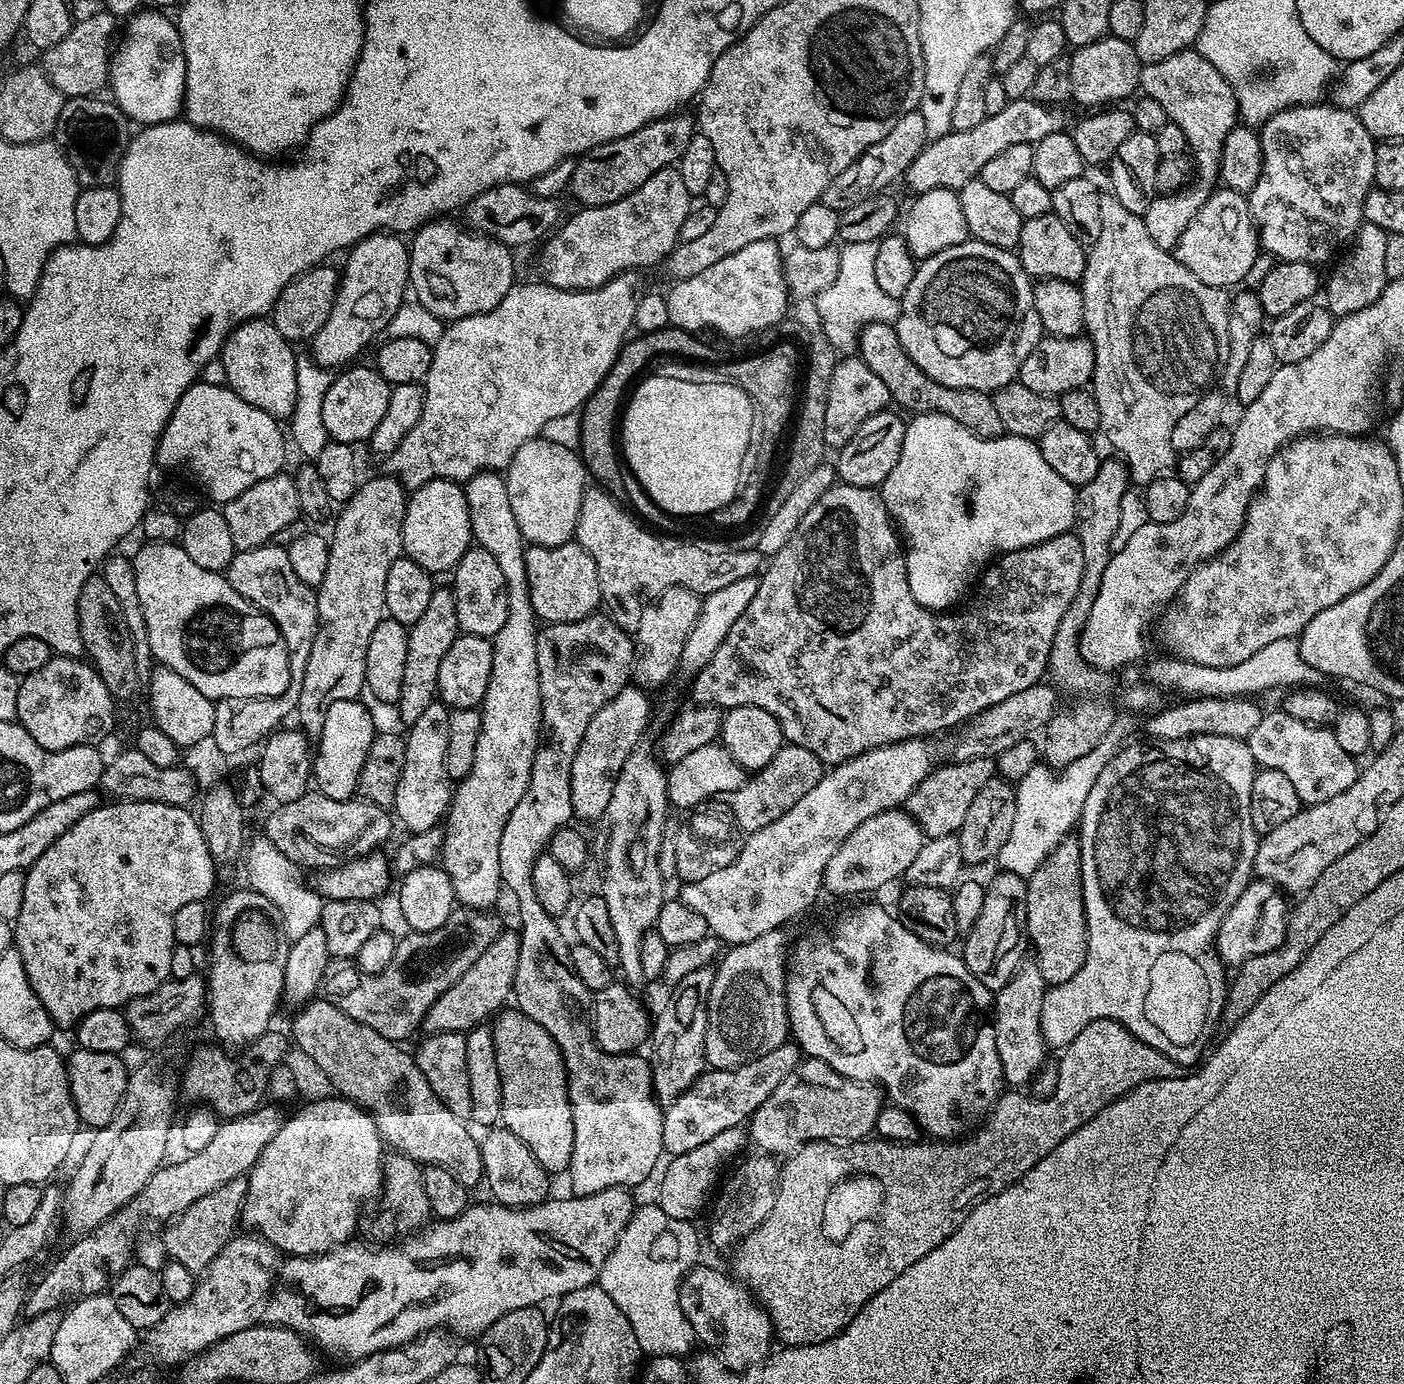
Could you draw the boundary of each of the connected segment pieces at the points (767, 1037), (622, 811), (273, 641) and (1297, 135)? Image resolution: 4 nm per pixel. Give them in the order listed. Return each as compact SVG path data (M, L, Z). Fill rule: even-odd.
M775 928L754 942L731 945L715 965L706 1014L704 1062L709 1069L737 1068L789 1039L788 974L790 940L787 931Z
M638 746L626 758L618 778L614 782L614 794L610 794L610 803L600 816L600 864L604 873L600 876L599 895L603 896L610 913L610 923L614 925L614 938L618 941L618 972L623 983L629 986L643 985L642 974L642 938L653 931L658 918L658 910L662 910L666 899L666 881L660 873L660 843L664 833L664 825L669 823L670 805L668 803L668 774L665 765L645 746Z
M144 542L141 545L131 562L138 582L138 602L142 602L142 614L146 614L146 634L150 638L153 661L174 670L174 674L182 674L194 690L202 690L214 702L226 698L263 700L265 696L282 694L290 686L290 658L276 623L242 598L230 586L227 575L197 566L179 543Z
M1331 102L1296 104L1274 114L1258 131L1262 146L1262 166L1258 182L1254 182L1246 195L1250 214L1256 223L1256 233L1260 235L1261 249L1277 261L1327 265L1341 251L1342 246L1351 241L1361 224L1365 223L1366 194L1372 191L1376 182L1374 154L1377 141L1368 133L1366 126L1362 126L1355 111L1337 108Z

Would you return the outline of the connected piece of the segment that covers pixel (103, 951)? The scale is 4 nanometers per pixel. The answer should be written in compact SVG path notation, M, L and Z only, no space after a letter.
M116 800L101 803L100 807L90 810L86 818L78 818L54 846L32 863L26 872L26 894L22 898L22 914L14 922L14 947L22 954L22 966L26 966L26 978L30 978L30 986L34 986L34 994L38 994L38 1002L46 1006L46 1014L50 1014L53 1025L71 1029L90 1010L103 1008L120 1008L126 1006L133 998L142 998L158 986L162 986L170 978L170 954L176 949L174 938L174 914L186 906L186 902L195 900L207 901L208 895L216 888L216 859L206 848L206 838L202 838L199 819L188 813L187 807L178 804L163 804L149 800Z

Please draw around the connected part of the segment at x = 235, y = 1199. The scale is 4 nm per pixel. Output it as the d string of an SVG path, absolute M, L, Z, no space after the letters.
M239 1176L232 1182L226 1182L224 1186L218 1186L216 1190L210 1190L210 1194L198 1198L198 1202L194 1202L184 1213L175 1217L165 1227L169 1228L162 1232L167 1255L171 1259L182 1262L186 1270L197 1274L203 1273L204 1269L210 1266L210 1262L214 1262L222 1246L226 1246L226 1242L231 1240L237 1231L247 1189L247 1179Z

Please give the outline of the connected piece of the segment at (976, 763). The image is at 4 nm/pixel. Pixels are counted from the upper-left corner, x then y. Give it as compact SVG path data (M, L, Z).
M990 756L973 760L956 760L952 764L941 763L908 795L906 810L918 822L925 837L955 836L962 822L966 822L966 810L970 810L978 790L997 775L997 761Z

